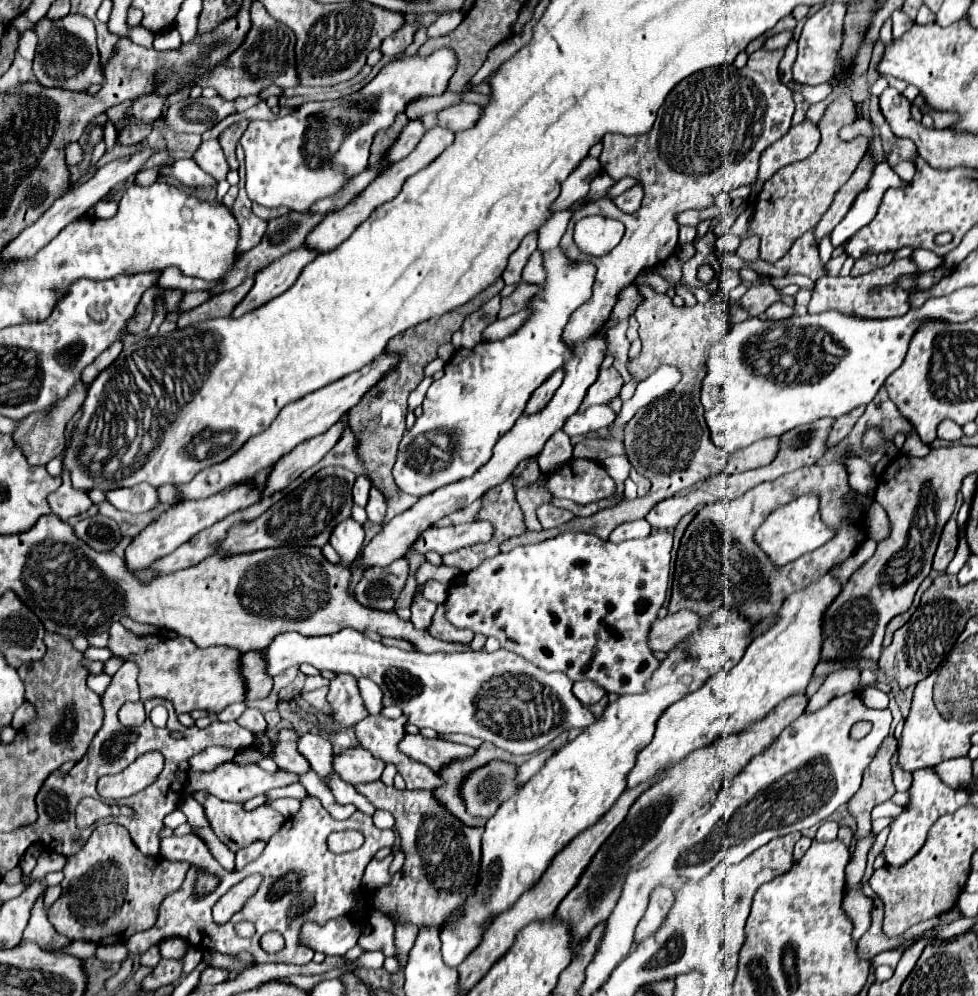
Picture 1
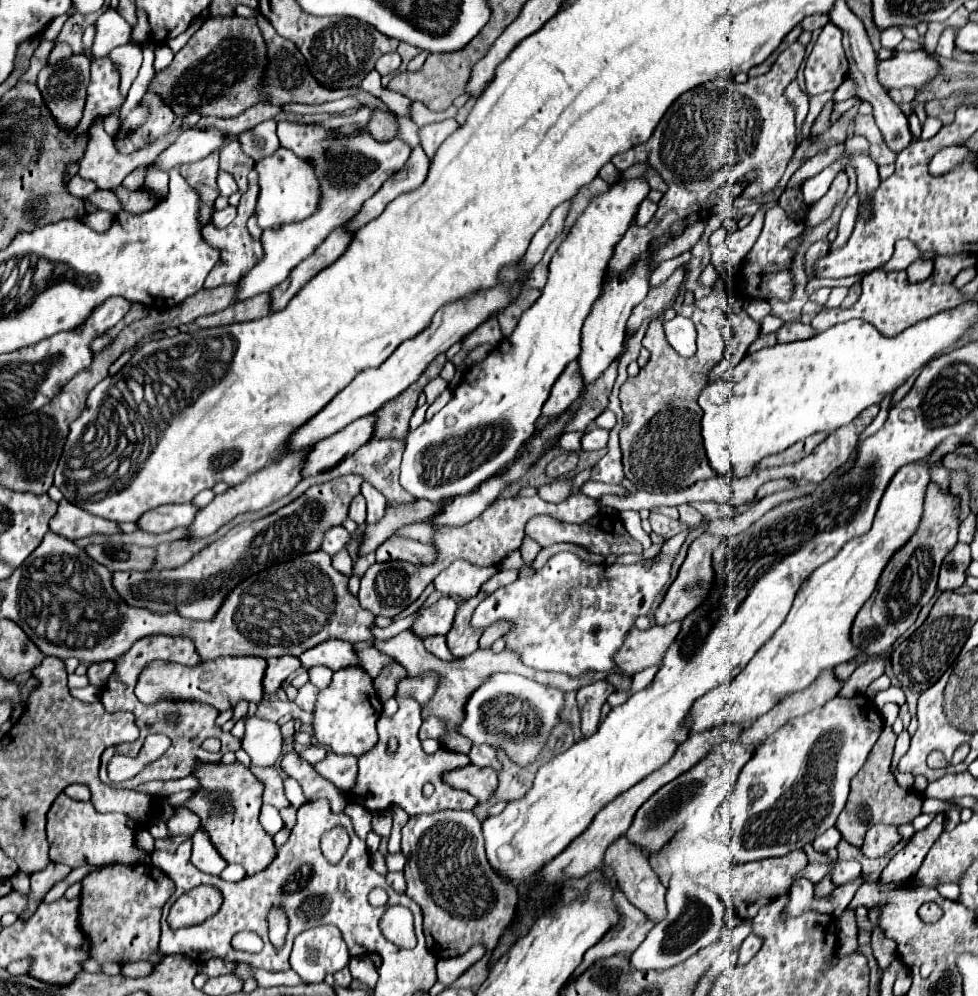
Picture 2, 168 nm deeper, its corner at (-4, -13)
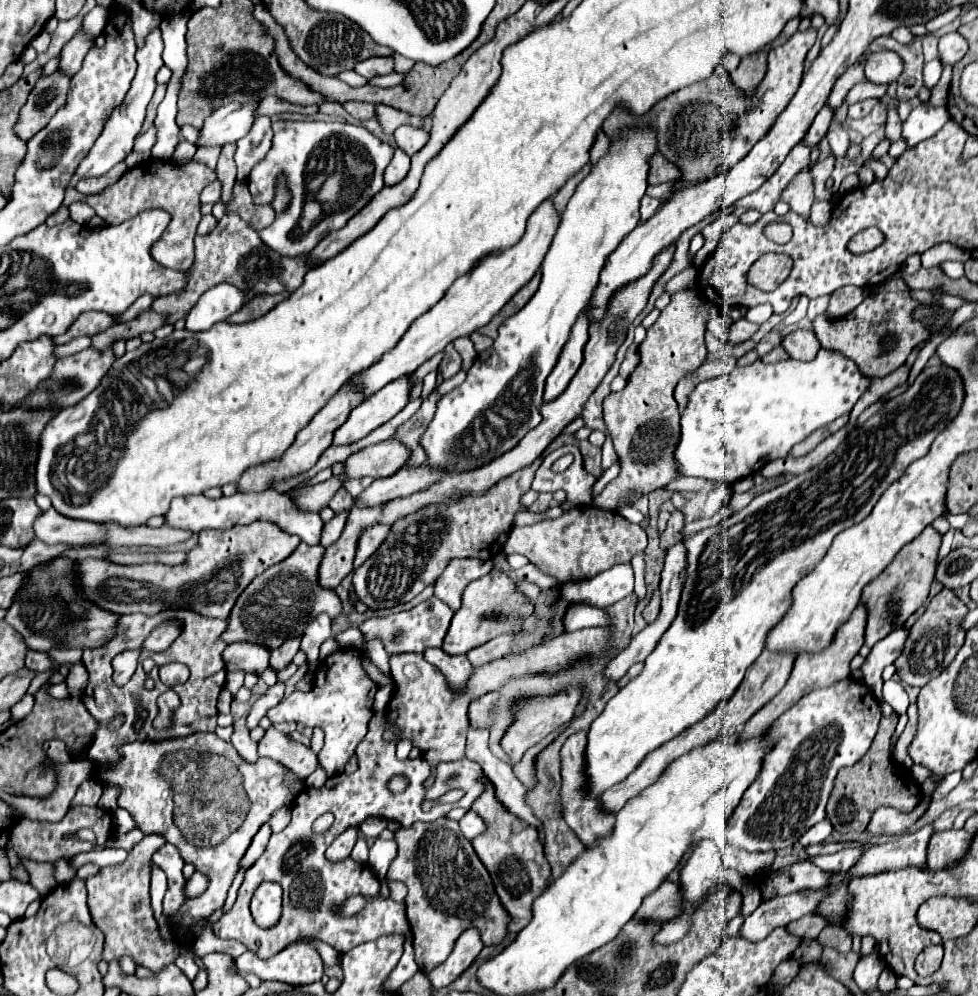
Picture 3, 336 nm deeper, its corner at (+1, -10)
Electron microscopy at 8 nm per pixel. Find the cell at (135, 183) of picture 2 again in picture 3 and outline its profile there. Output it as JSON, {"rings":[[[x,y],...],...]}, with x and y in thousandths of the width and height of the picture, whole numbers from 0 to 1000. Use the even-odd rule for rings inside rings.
{"rings":[[[155,127],[155,129],[151,129],[147,135],[143,135],[139,139],[137,151],[141,151],[141,153],[153,153],[157,145],[160,145],[160,129]]]}

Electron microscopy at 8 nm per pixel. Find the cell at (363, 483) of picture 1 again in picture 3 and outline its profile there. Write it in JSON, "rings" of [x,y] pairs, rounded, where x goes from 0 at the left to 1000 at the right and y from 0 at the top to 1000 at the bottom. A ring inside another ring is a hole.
{"rings":[[[348,490],[348,492],[342,496],[342,500],[335,504],[335,508],[337,508],[342,514],[350,514],[350,512],[356,512],[356,510],[360,508],[360,504],[362,504],[362,500],[358,500],[358,496]]]}

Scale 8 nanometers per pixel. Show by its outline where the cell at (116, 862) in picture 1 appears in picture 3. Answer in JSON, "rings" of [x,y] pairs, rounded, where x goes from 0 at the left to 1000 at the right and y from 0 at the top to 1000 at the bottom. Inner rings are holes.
{"rings":[[[162,837],[147,839],[133,855],[125,867],[104,871],[98,880],[88,884],[90,892],[90,912],[94,926],[106,936],[106,964],[112,966],[117,962],[135,960],[139,968],[149,970],[155,976],[166,974],[170,968],[178,966],[178,958],[182,958],[180,948],[168,946],[162,936],[162,928],[153,910],[153,880],[155,867],[147,859],[155,859],[162,851],[170,846]]]}

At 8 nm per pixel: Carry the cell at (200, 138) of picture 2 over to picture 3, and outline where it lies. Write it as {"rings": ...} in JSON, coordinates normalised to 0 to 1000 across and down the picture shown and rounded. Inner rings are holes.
{"rings":[[[264,102],[256,104],[231,104],[211,118],[204,131],[202,147],[227,147],[249,139],[262,120]]]}

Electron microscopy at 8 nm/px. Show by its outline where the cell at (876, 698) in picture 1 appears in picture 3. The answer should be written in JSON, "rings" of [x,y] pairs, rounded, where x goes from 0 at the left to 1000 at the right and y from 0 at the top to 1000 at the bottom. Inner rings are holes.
{"rings":[[[914,683],[904,685],[902,703],[906,707],[910,707],[912,713],[918,718],[925,717],[930,708],[928,697],[922,691],[922,687],[920,685],[914,685]]]}

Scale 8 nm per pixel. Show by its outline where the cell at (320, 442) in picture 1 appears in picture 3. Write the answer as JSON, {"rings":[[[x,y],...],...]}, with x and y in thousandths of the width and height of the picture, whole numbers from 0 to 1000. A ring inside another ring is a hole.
{"rings":[[[411,378],[397,384],[391,392],[382,394],[382,398],[376,398],[366,410],[360,412],[354,426],[342,434],[342,446],[362,446],[403,420],[417,406],[419,390],[419,378]]]}

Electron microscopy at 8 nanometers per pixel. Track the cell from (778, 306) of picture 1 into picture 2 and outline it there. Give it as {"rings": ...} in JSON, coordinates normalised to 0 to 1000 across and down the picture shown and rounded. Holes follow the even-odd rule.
{"rings":[[[809,324],[809,326],[801,326],[799,330],[794,330],[794,342],[797,344],[805,344],[805,342],[815,342],[815,340],[827,340],[833,336],[833,330],[829,326],[821,326],[821,324]]]}

